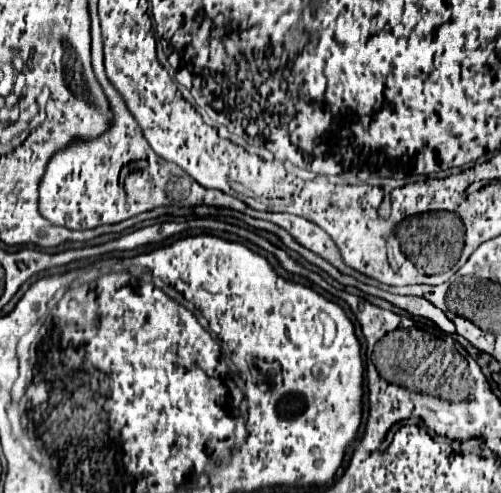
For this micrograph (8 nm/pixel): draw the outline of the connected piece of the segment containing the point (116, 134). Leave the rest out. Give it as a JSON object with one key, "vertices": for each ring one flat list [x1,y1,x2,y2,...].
{"vertices":[[93,26,93,68,99,84,105,90,105,96,109,98,111,110,115,112,115,120,109,132,105,132,101,138,87,142,87,144,73,144,53,156,53,160,47,166,45,178,39,186,39,210,41,214,57,224,65,226,69,230,89,230,103,224,117,224,121,220,127,220,131,216,137,216,141,212,155,210,159,206,215,206,215,208,231,208,237,212,243,212,253,218,269,220,283,230,287,230,301,246,315,252,317,256,325,258,329,264,333,264,341,274,355,276,351,268,347,268,341,262,337,246,333,246,333,240,329,234,325,234,317,224,293,216,293,214,271,214,271,212,257,212,249,206,245,206,241,200,235,200,233,196,227,196,219,190,207,190,193,182,177,164,161,160,149,146,149,142,143,138,143,132,133,118,133,114,127,110,121,94,115,90,115,86,109,82,103,70,103,40,101,40,101,28]]}

